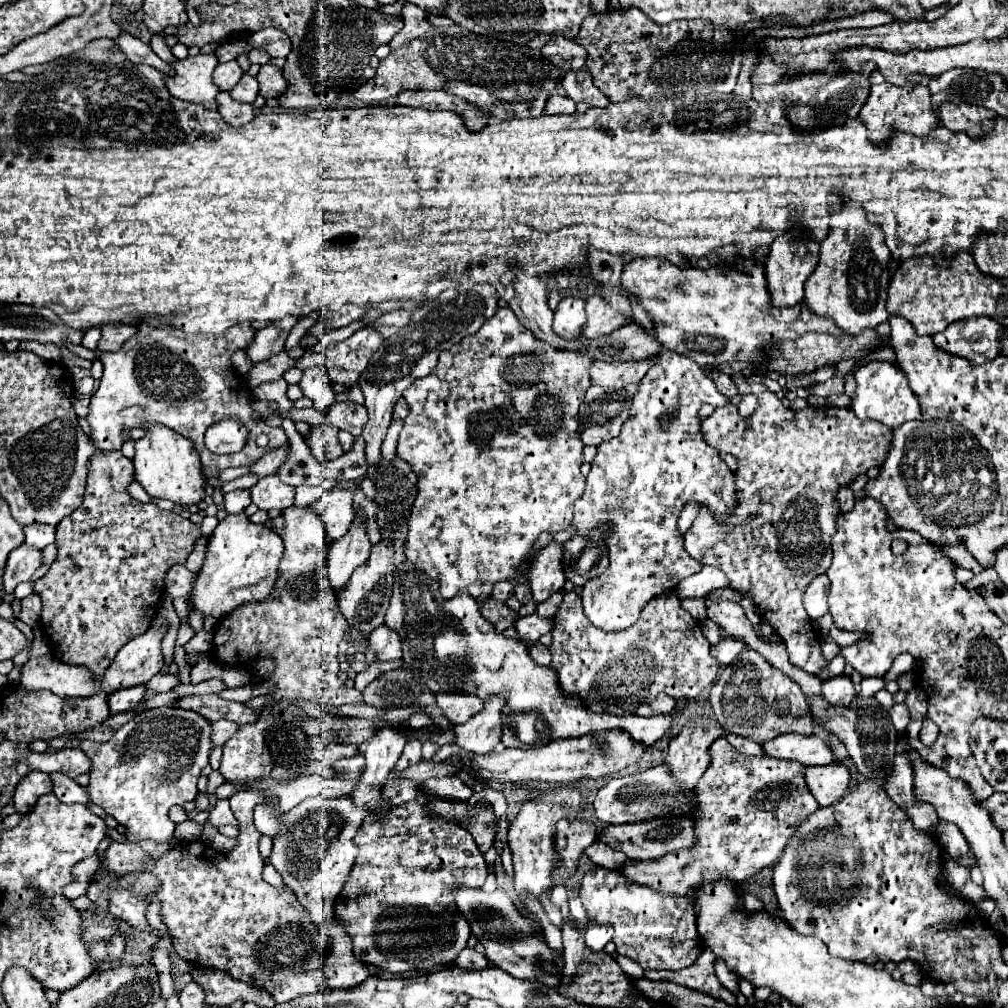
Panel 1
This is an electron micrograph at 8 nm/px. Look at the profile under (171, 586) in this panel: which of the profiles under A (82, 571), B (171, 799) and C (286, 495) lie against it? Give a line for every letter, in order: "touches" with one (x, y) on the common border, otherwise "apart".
A: touches (166, 572)
B: apart
C: apart

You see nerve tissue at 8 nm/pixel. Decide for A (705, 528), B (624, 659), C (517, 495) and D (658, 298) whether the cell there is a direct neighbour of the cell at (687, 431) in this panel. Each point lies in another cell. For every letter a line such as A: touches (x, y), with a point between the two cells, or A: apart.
A: touches (732, 510)
B: touches (594, 624)
C: touches (576, 500)
D: touches (683, 356)

